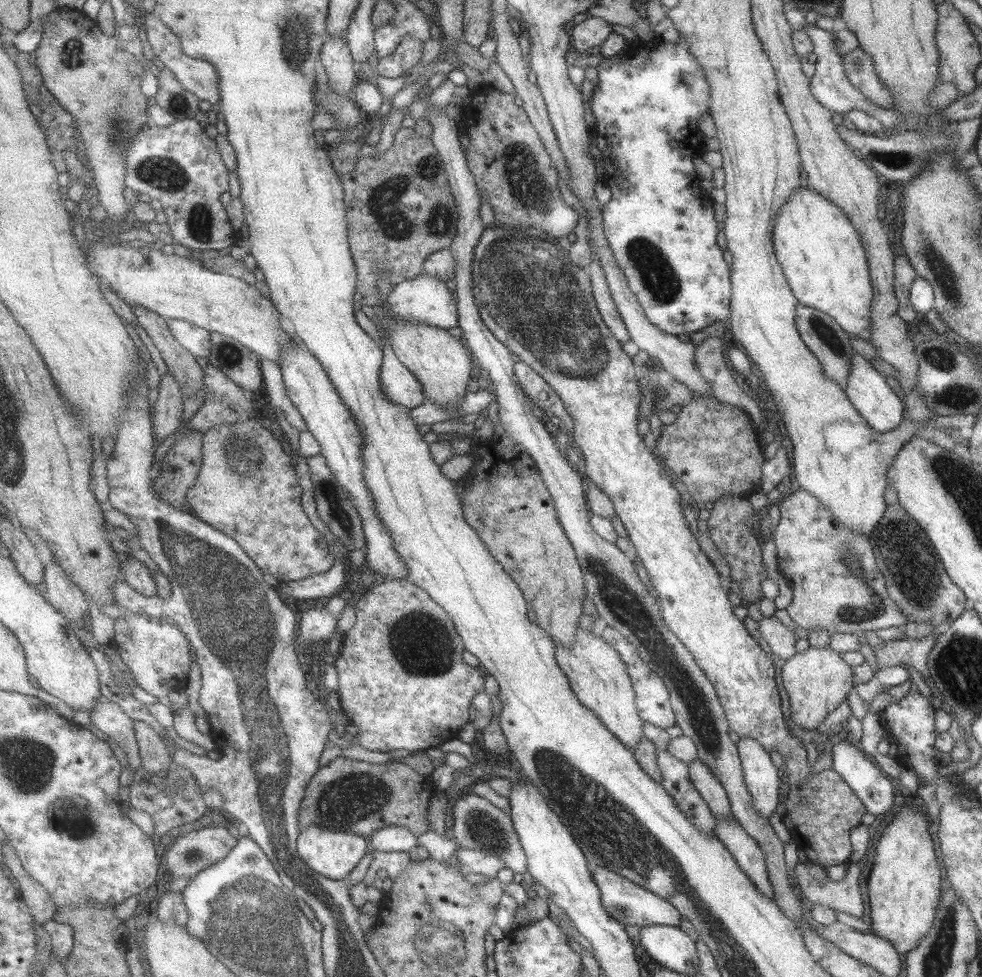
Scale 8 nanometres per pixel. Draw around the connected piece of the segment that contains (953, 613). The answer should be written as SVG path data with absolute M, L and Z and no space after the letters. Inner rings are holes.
M898 503L885 508L881 520L875 524L875 528L871 530L871 534L867 538L879 572L882 572L884 576L887 595L907 621L925 622L934 627L946 627L964 611L966 601L964 593L959 591L959 587L955 587L947 576L936 550L927 539L923 529L907 515L907 512Z

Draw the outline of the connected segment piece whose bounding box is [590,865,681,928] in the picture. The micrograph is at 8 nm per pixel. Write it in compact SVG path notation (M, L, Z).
M592 865L590 875L599 889L602 907L606 909L607 914L613 919L619 921L627 927L643 927L652 924L662 924L663 926L678 927L681 914L667 900L641 888L638 884L627 880L627 877L613 872L611 869Z

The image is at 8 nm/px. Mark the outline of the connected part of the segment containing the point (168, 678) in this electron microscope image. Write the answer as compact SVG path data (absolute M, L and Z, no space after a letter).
M123 611L114 620L114 628L114 645L132 671L136 687L157 697L162 704L171 706L169 692L185 690L195 660L195 651L188 635L169 620L130 611Z

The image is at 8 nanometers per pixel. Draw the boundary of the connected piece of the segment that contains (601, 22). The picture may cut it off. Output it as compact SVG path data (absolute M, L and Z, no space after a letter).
M589 16L576 25L572 32L574 50L585 58L588 50L600 45L612 33L612 25L601 17Z

